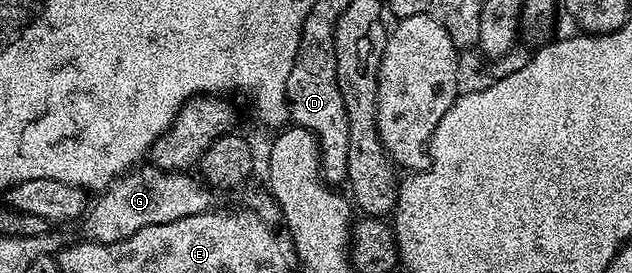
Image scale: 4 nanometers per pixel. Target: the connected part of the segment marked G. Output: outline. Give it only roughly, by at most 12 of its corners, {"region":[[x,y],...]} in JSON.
{"region":[[138,164],[88,206],[104,245],[214,208],[185,171]]}

